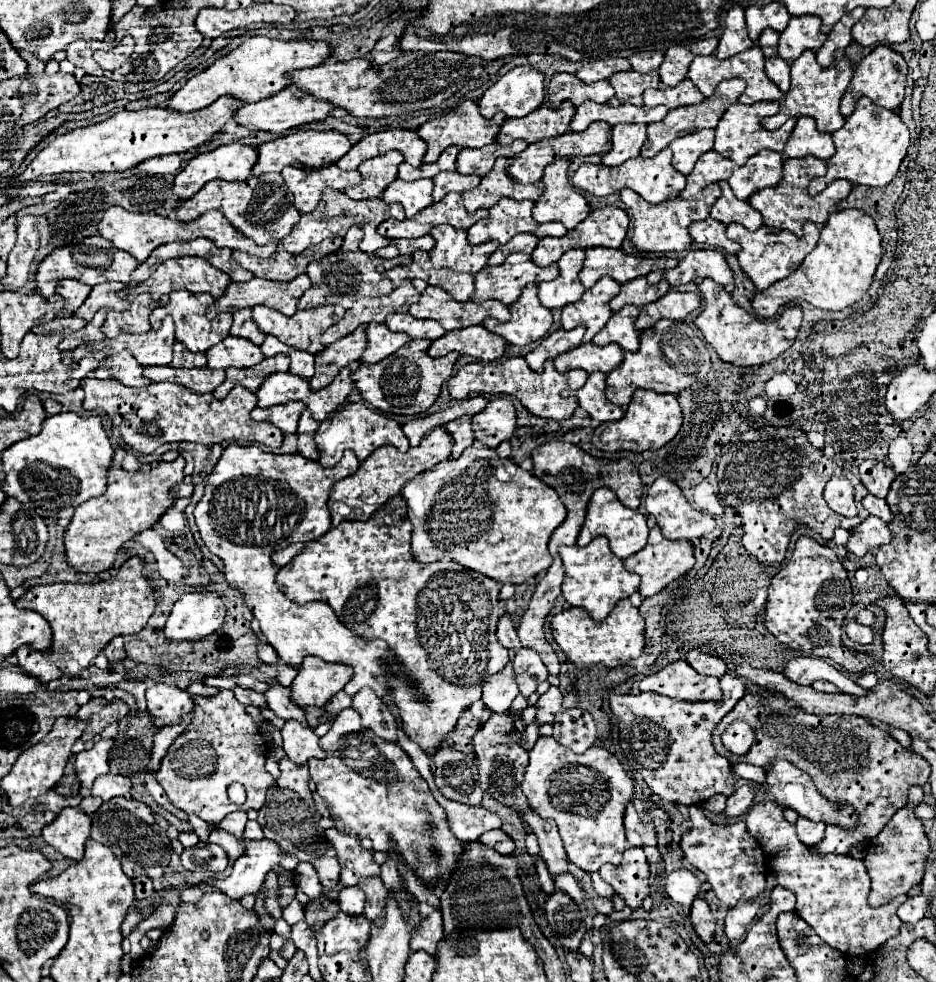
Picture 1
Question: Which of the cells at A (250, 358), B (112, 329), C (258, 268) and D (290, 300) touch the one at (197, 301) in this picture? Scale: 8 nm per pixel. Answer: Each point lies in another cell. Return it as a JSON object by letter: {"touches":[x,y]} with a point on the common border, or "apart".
{"A":{"touches":[217,343]},"B":{"touches":[153,309]},"C":"apart","D":{"touches":[216,314]}}

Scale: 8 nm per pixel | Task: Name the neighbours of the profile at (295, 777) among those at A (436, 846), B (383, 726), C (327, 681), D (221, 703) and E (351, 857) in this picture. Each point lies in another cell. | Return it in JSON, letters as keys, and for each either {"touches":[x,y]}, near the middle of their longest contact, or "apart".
{"A":{"touches":[308,771]},"B":"apart","C":"apart","D":{"touches":[265,794]},"E":{"touches":[335,854]}}

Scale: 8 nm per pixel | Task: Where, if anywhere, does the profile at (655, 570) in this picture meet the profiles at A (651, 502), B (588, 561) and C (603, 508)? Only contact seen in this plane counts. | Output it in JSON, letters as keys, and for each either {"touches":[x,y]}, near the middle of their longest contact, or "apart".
{"A":{"touches":[668,538]},"B":{"touches":[632,572]},"C":{"touches":[641,549]}}

